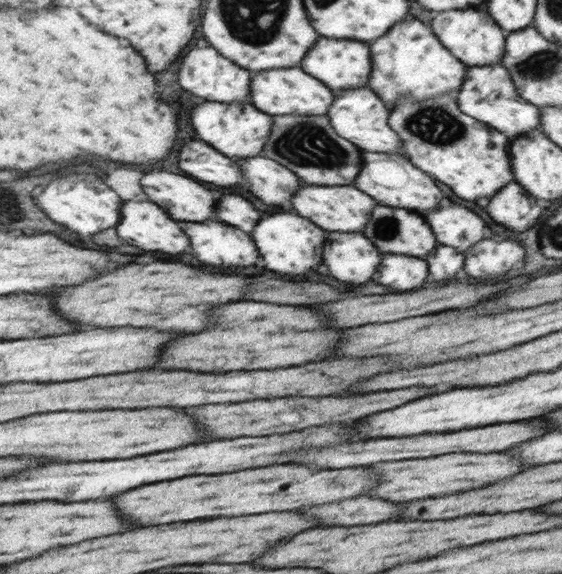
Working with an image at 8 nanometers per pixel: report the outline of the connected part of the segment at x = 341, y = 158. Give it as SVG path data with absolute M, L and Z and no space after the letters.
M292 114L273 116L272 135L260 155L286 165L310 185L354 185L364 165L360 151L336 132L327 115Z

